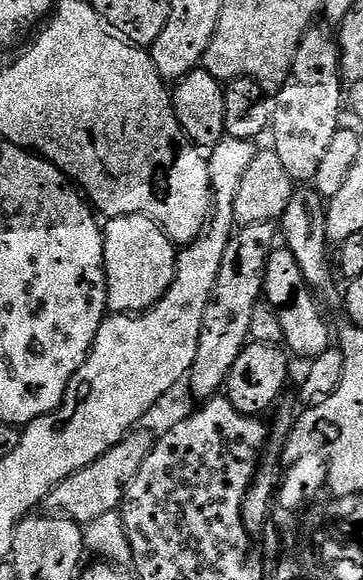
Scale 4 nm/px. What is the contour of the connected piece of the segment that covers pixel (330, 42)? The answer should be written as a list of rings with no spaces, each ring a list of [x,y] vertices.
[[[312,26],[301,38],[301,46],[297,46],[297,54],[293,58],[293,66],[289,78],[279,87],[273,96],[273,115],[271,118],[270,135],[275,135],[273,151],[285,166],[289,178],[296,185],[307,186],[317,178],[317,169],[333,143],[333,134],[337,134],[341,127],[339,115],[343,112],[343,67],[339,57],[339,42],[336,33],[330,27]]]

